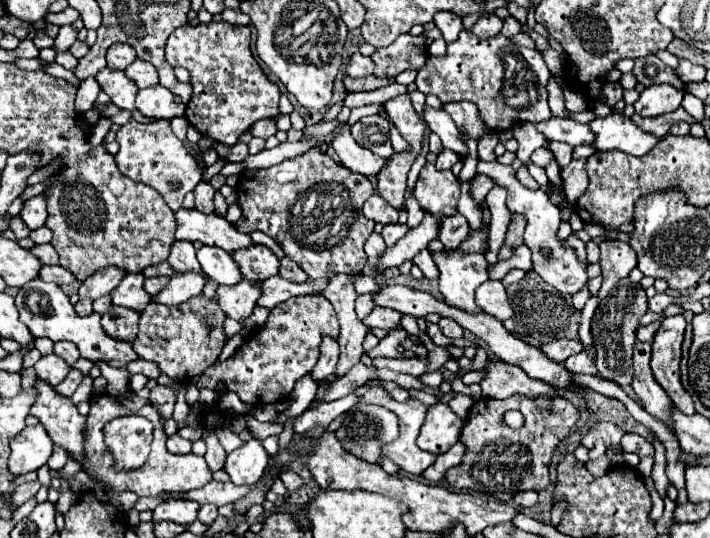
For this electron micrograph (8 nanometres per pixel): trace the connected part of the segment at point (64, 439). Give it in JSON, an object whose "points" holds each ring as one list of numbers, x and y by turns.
{"points":[[36,379,36,401,30,409,30,415,38,417,38,421,46,427,52,441,64,447,74,459,82,461,84,455,84,421,76,409,76,405,54,391,48,381]]}

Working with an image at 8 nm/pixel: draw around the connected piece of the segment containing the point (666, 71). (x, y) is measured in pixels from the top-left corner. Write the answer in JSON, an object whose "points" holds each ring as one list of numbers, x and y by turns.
{"points":[[646,55,646,57,634,59,632,73,638,79,638,83,642,83,644,87,668,83,680,91,686,91,686,83,682,83,680,77,674,73,674,69,664,65,656,55]]}

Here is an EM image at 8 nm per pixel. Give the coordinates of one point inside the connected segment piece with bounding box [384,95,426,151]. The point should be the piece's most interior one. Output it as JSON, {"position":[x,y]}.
{"position":[407,121]}

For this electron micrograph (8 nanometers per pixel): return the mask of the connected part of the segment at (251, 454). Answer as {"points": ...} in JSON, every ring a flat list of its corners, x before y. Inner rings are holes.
{"points":[[248,439,242,447,228,453,224,471,236,485,254,485,268,463,268,453,258,439]]}

